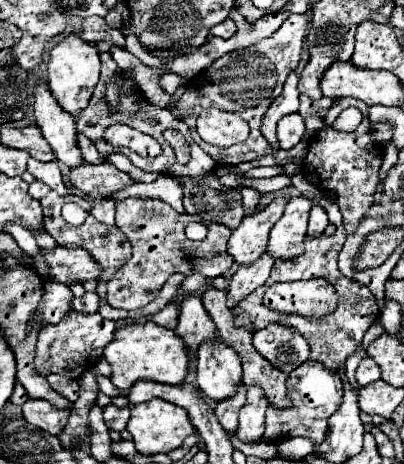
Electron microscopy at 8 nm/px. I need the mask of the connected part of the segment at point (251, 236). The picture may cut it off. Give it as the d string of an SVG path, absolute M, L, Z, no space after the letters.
M277 196L271 204L261 208L257 214L245 216L243 222L231 232L227 252L237 264L251 264L267 250L267 238L273 224L281 218L289 198Z

